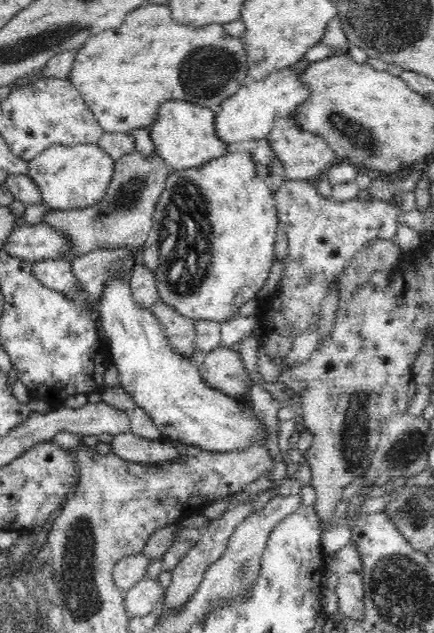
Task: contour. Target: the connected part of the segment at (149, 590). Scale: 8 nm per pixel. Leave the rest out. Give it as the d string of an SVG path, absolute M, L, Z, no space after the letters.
M144 578L135 587L123 591L123 605L131 617L145 617L159 607L166 589L156 579Z

